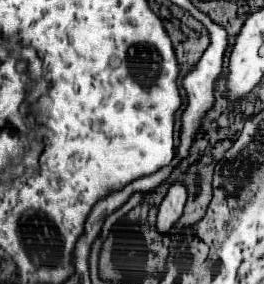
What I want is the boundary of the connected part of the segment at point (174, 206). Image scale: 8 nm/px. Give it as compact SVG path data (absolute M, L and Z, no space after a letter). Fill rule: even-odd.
M176 182L170 186L170 190L158 210L156 226L158 226L160 234L170 234L170 230L176 226L176 222L182 216L184 204L186 204L186 188L180 182Z

